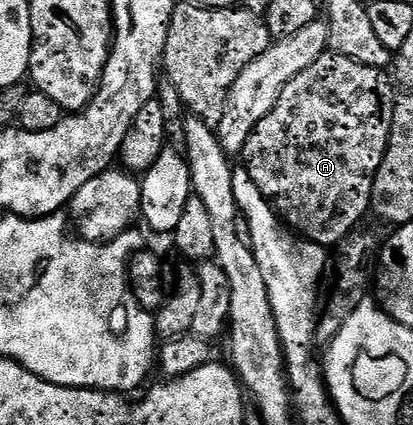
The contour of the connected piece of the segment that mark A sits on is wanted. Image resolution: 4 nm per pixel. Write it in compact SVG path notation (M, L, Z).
M326 53L289 82L271 113L255 125L243 152L243 165L251 181L259 185L259 193L296 234L333 249L352 233L365 214L370 214L375 173L391 133L395 102L392 86L390 76L382 68Z

